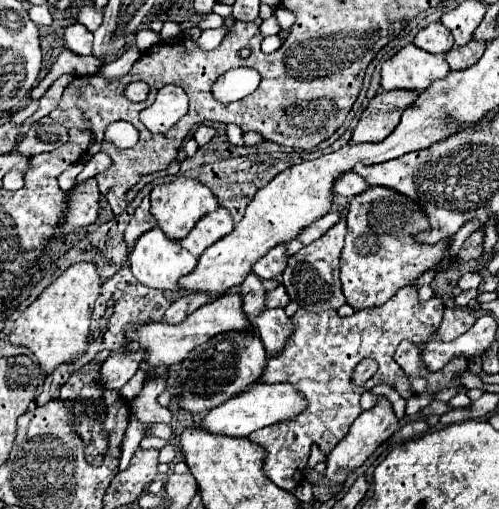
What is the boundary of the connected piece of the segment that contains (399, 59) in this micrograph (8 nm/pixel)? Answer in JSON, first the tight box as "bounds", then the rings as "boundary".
{"bounds":[382,43,450,93],"boundary":[[[414,43],[402,47],[382,65],[382,89],[414,89],[422,93],[434,79],[448,75],[450,67],[444,55],[422,51]]]}

